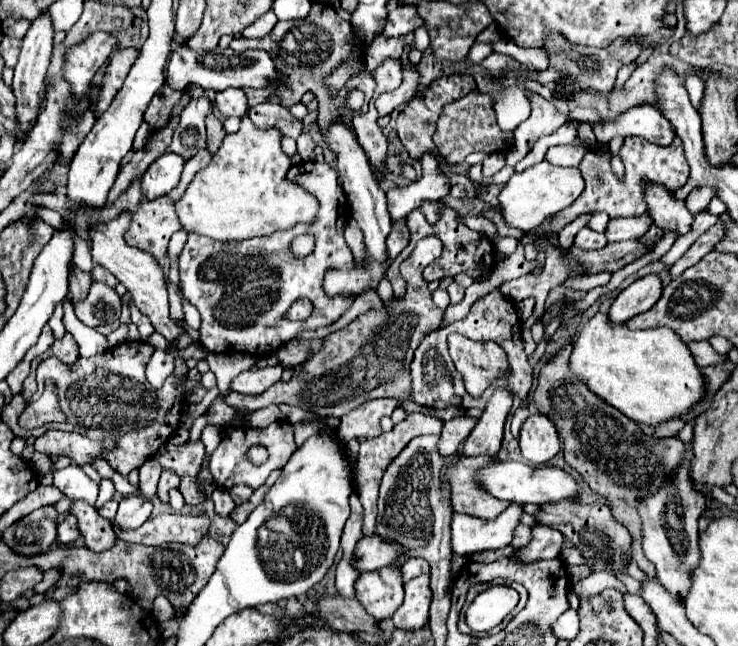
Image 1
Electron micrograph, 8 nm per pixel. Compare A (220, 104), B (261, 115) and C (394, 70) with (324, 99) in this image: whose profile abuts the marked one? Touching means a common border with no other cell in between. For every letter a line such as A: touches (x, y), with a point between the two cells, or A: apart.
A: touches (245, 98)
B: touches (259, 103)
C: touches (374, 84)

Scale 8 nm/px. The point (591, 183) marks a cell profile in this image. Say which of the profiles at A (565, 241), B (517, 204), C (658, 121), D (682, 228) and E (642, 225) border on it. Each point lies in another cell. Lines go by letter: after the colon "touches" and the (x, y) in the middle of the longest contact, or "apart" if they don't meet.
A: touches (573, 222)
B: touches (578, 196)
C: touches (651, 141)
D: touches (659, 186)
E: touches (629, 216)

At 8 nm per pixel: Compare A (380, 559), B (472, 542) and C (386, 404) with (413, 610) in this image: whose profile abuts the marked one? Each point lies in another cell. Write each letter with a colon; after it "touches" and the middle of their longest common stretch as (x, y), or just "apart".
A: apart
B: apart
C: apart

